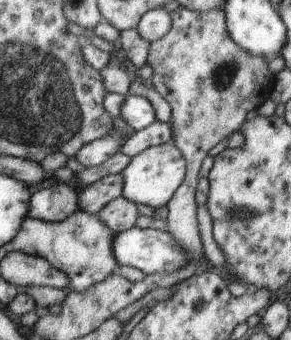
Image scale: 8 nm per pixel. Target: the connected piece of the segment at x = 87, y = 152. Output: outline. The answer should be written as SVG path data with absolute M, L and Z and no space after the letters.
M127 127L128 134L122 136L116 131L113 131L107 138L102 138L87 144L76 156L75 159L84 168L95 168L102 165L105 161L110 160L115 156L121 148L122 142L128 138L133 132L131 127Z

